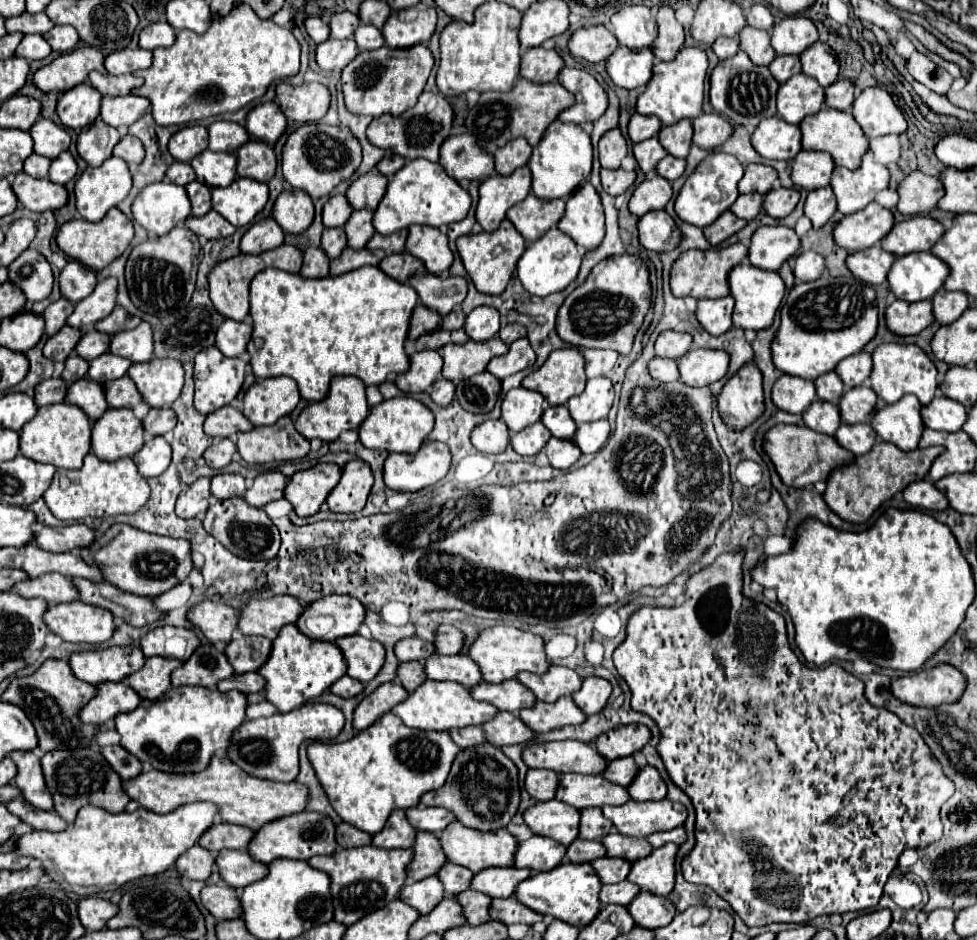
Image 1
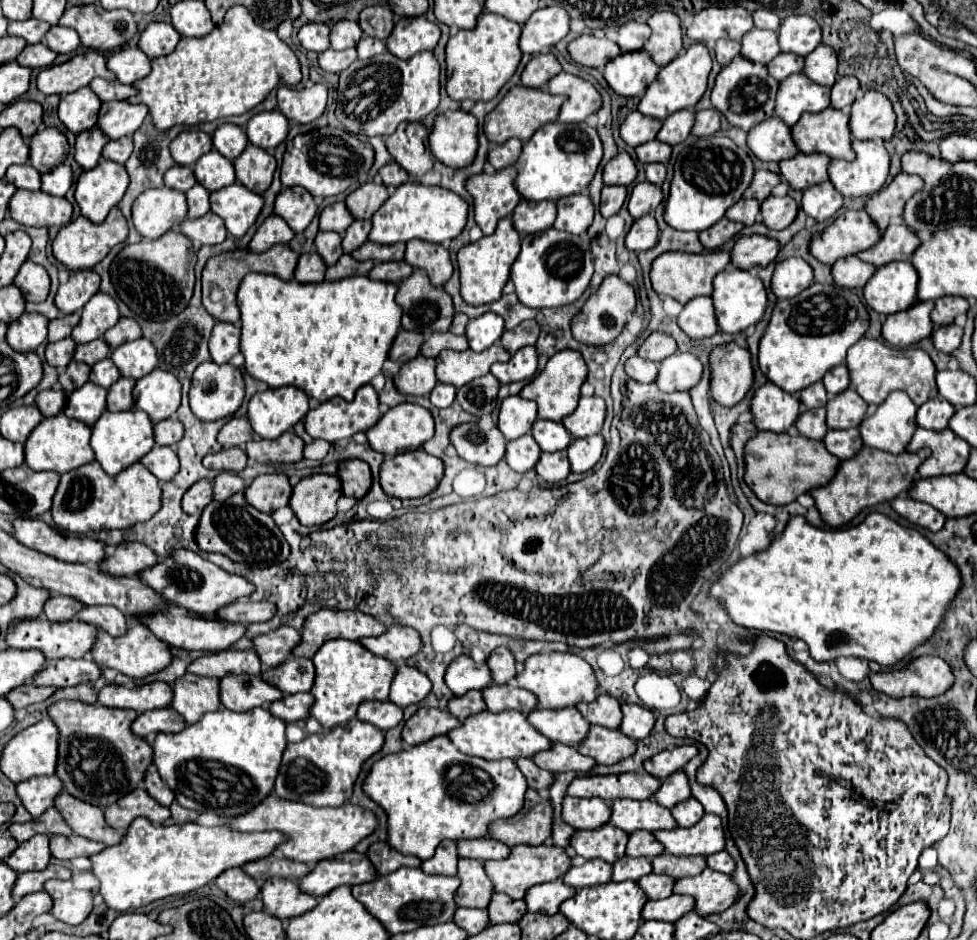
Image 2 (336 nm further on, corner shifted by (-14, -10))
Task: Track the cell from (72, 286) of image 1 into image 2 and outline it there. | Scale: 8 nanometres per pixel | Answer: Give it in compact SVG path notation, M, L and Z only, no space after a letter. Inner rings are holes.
M77 270L71 272L69 280L59 286L55 296L55 306L63 314L81 310L93 294L99 292L99 274L95 270Z

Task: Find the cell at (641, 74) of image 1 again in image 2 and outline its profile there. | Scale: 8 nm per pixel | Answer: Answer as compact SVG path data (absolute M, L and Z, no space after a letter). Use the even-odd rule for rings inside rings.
M645 50L627 52L607 62L603 70L603 78L611 86L611 90L619 96L641 96L647 86L655 80L659 68L647 56Z

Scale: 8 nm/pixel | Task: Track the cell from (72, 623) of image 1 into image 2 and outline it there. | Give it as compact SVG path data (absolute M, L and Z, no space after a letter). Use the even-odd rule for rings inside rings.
M131 622L127 634L119 636L119 638L113 638L107 632L99 630L97 642L95 642L91 654L93 654L93 660L101 668L115 668L117 672L127 674L131 678L145 678L145 676L157 674L157 672L165 670L173 660L171 648L163 640L155 638L155 634L151 634L149 628L145 624L141 624L141 622Z

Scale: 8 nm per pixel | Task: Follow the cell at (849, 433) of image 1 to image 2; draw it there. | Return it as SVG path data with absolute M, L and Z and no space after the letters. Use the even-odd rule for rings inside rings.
M849 428L849 430L827 430L827 434L823 436L821 442L839 460L847 460L847 458L855 456L855 452L859 452L863 448L863 440L861 440L857 428Z

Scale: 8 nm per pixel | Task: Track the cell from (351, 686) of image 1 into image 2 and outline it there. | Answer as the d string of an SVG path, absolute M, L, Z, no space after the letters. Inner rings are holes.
M363 702L359 706L357 718L361 722L369 722L377 726L379 730L387 732L389 728L395 728L403 720L403 708L395 706L393 702Z

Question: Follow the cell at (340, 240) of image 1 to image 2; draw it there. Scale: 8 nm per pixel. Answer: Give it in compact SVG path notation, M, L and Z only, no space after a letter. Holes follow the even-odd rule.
M319 232L315 236L315 250L317 250L317 254L323 258L323 262L327 266L335 264L339 260L339 256L343 254L341 236L335 234L335 232Z

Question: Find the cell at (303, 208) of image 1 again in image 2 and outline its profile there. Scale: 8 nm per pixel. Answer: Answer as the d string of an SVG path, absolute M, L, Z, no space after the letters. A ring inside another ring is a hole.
M301 186L283 188L275 200L275 214L279 214L293 228L293 232L303 232L317 214L317 204Z

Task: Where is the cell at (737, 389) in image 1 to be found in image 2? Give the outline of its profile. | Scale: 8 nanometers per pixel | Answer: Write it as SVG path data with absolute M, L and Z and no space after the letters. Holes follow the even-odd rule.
M737 342L721 344L709 356L711 398L723 406L733 406L745 398L753 384L749 350Z

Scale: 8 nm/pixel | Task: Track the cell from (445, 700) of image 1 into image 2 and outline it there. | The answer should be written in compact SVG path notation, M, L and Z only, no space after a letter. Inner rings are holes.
M509 710L509 712L501 712L501 714L493 714L493 712L481 712L475 716L469 716L463 726L455 728L449 734L451 742L465 754L469 756L479 756L483 760L503 760L503 758L511 758L517 760L521 756L525 758L533 758L537 752L549 750L551 748L551 740L547 740L541 732L537 732L525 714Z

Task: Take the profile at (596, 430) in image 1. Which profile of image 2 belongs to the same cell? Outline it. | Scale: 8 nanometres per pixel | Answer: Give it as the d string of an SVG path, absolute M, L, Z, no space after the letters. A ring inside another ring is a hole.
M589 436L589 438L579 438L573 440L567 446L567 458L571 464L571 472L589 472L601 458L603 454L603 436Z

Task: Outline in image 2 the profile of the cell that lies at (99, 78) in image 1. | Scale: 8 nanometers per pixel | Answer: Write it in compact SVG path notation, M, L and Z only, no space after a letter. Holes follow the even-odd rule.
M95 78L91 82L91 90L103 100L103 102L109 102L109 100L127 100L135 94L135 88L133 86L127 86L127 84L121 84L119 80L103 80L103 78Z

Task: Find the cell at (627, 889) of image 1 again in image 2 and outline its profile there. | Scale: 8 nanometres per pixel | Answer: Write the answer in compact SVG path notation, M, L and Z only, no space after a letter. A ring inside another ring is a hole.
M675 894L665 900L649 900L643 908L643 920L661 920L673 924L691 910L695 910L695 900L691 900L691 896Z

